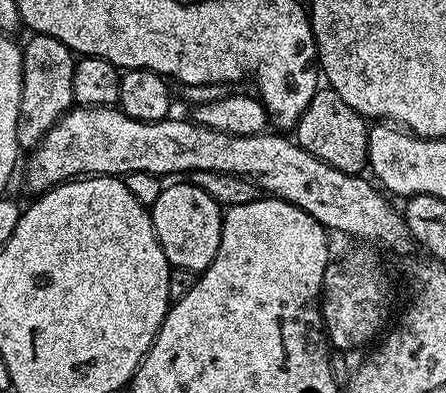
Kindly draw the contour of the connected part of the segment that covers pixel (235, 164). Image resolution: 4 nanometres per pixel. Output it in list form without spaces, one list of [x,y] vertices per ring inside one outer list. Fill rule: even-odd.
[[[74,107],[62,115],[47,131],[47,135],[38,143],[37,148],[28,154],[29,170],[25,173],[25,181],[34,189],[34,194],[40,195],[55,185],[62,185],[64,181],[71,181],[79,177],[100,175],[103,177],[121,177],[135,171],[147,171],[158,175],[165,173],[181,173],[177,175],[191,175],[194,171],[215,171],[216,173],[230,173],[240,177],[252,179],[262,194],[275,197],[279,201],[286,201],[311,215],[326,230],[334,234],[346,233],[349,237],[363,237],[367,241],[382,241],[397,253],[405,253],[414,248],[415,242],[411,231],[407,227],[402,210],[389,205],[390,198],[368,176],[355,173],[344,173],[327,163],[323,159],[315,159],[296,140],[289,141],[280,132],[266,131],[255,135],[231,135],[223,131],[215,131],[206,125],[199,125],[192,119],[186,121],[136,121],[120,108],[91,109],[88,107]]]

